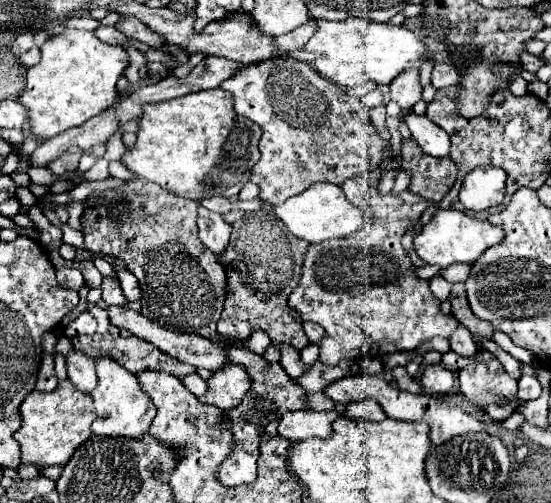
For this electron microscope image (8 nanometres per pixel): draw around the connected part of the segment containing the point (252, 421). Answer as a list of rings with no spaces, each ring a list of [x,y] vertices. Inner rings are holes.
[[[232,347],[232,363],[242,363],[248,373],[252,375],[252,391],[242,399],[240,407],[228,411],[228,427],[232,427],[232,433],[236,435],[236,447],[228,461],[220,465],[218,479],[224,485],[242,485],[242,483],[254,483],[256,481],[256,461],[258,461],[258,435],[264,431],[264,427],[278,419],[274,413],[288,413],[296,409],[308,409],[306,391],[302,385],[298,385],[280,363],[268,363],[262,355],[250,353],[242,347]]]

